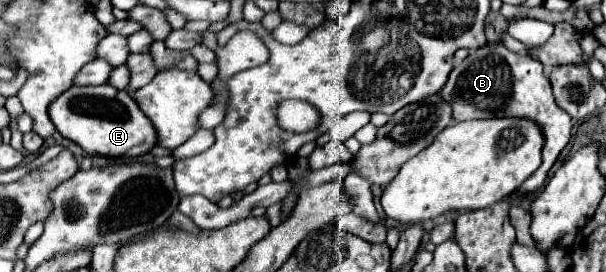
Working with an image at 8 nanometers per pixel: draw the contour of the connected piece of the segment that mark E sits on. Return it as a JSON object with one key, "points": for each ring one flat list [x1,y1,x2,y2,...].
{"points":[[109,83,67,89,49,107,49,117,63,137,81,145,89,155,139,157,149,153,157,143,157,131,135,99,129,97,127,91,109,87]]}

